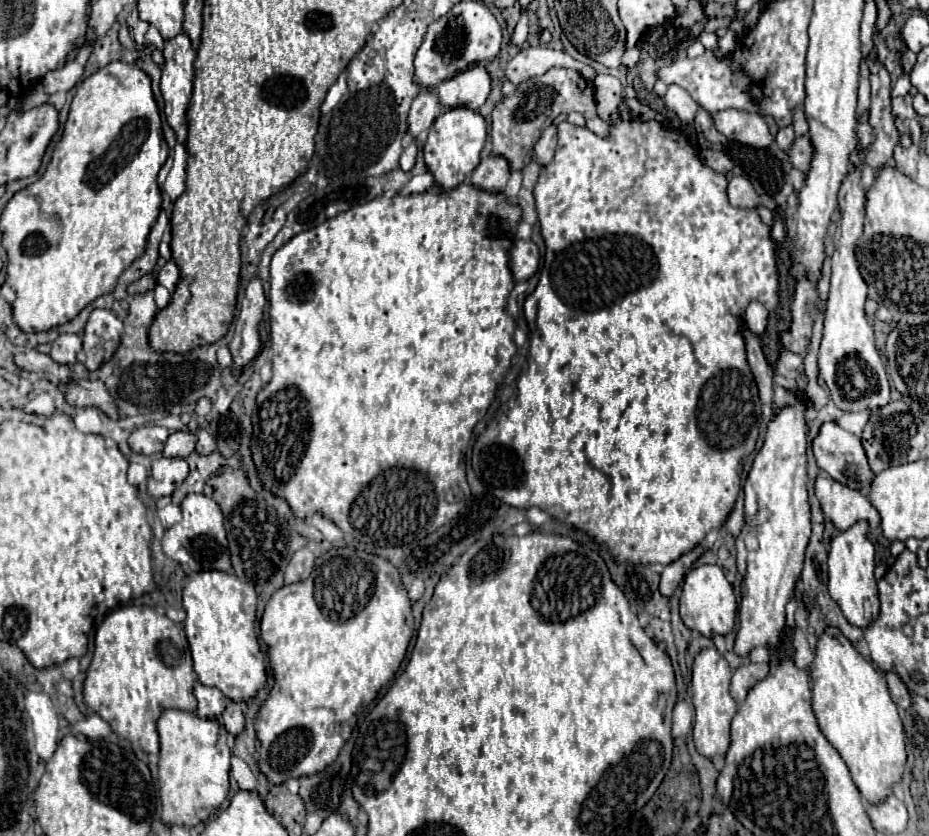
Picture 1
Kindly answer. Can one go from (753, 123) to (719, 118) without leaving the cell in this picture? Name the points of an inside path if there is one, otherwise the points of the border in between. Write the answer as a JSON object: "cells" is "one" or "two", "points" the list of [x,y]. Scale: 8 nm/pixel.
{"cells":"one","points":[[736,121]]}

